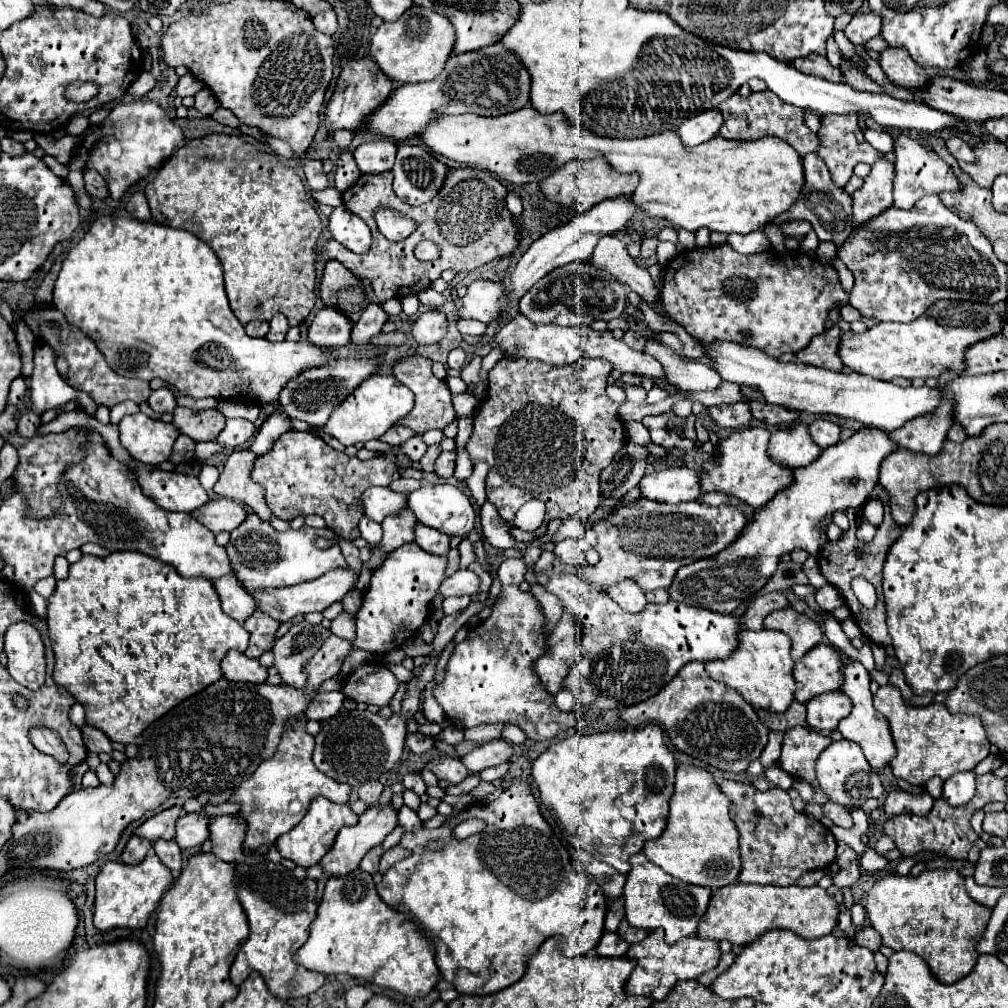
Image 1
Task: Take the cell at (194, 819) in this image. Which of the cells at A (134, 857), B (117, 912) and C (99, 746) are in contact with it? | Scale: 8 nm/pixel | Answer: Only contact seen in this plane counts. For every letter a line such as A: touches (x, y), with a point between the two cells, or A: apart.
A: apart
B: apart
C: apart

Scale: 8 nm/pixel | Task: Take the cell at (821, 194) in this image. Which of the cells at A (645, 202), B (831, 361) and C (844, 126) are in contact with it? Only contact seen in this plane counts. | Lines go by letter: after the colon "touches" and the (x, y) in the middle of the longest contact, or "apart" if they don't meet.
A: touches (799, 192)
B: apart
C: touches (828, 171)

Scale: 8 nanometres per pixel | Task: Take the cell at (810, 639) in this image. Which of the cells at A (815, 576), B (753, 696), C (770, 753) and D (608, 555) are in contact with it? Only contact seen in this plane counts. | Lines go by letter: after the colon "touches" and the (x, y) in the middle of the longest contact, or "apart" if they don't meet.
A: apart
B: touches (789, 638)
C: apart
D: apart

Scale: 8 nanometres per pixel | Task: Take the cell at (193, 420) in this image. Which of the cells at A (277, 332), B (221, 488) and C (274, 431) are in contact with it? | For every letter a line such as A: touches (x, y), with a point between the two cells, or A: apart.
A: apart
B: apart
C: apart

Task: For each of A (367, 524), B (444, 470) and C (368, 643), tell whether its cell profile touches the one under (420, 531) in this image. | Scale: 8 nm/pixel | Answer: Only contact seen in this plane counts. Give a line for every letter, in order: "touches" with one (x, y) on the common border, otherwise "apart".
A: apart
B: apart
C: touches (427, 551)

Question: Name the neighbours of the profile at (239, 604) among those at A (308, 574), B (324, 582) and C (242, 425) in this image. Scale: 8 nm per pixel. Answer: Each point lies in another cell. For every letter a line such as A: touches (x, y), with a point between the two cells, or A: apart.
A: touches (246, 590)
B: touches (255, 600)
C: apart

